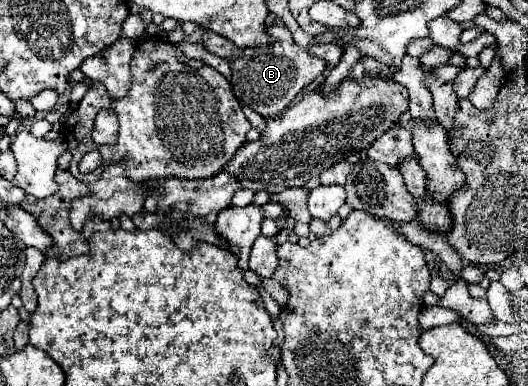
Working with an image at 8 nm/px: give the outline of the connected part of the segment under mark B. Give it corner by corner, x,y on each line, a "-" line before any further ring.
272,25
268,29
268,35
272,37
270,45
244,49
238,59
230,61
230,83
236,99
242,105
250,105
262,117
278,115
280,111
290,107
296,95
326,69
326,63
322,59
308,55
304,47
292,41
292,35
284,25

